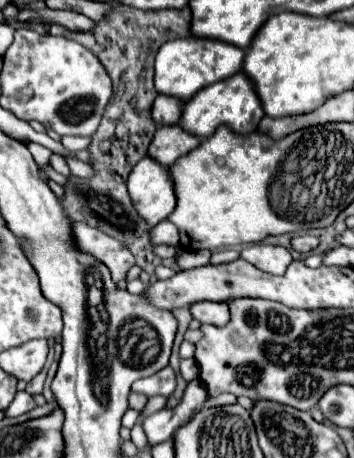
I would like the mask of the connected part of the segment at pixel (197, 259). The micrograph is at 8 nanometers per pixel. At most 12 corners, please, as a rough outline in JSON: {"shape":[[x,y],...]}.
{"shape":[[208,250],[182,252],[178,266],[182,270],[206,266]]}

